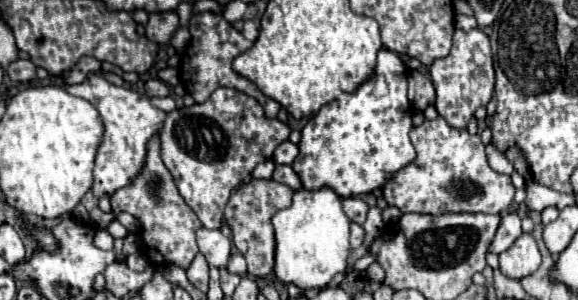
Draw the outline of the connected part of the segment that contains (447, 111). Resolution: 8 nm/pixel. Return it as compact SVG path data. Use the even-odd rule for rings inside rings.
M456 29L454 45L448 57L430 65L430 77L436 89L436 111L454 129L468 129L468 123L478 107L486 107L494 91L494 67L488 35L480 29L462 31Z

